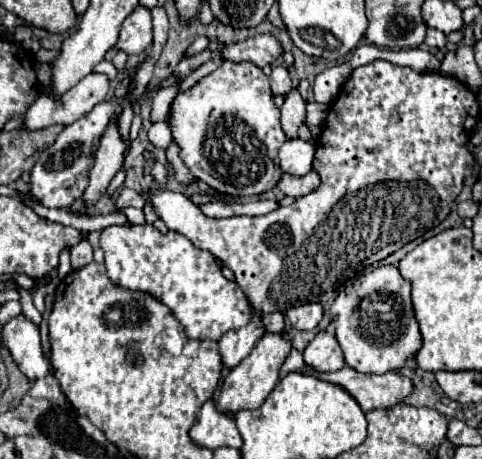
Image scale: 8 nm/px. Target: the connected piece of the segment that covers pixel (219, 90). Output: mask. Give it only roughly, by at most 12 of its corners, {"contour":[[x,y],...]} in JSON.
{"contour":[[223,61],[171,109],[189,171],[221,195],[281,179],[269,77]]}

